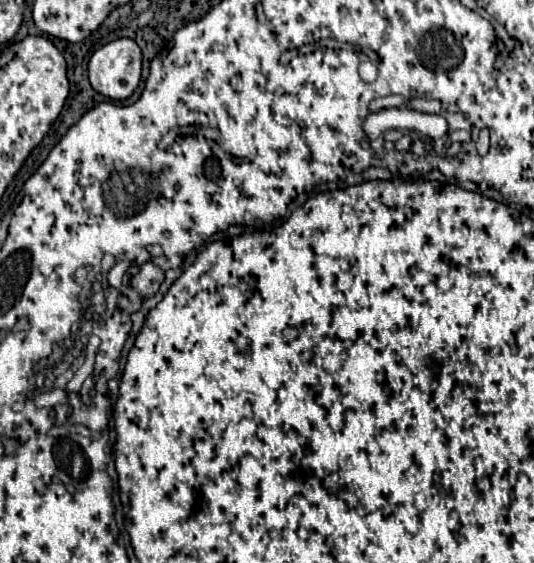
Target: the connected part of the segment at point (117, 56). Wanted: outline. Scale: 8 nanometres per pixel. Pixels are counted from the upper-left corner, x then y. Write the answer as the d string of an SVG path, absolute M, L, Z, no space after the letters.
M119 38L101 46L89 60L93 90L111 100L127 100L141 82L141 50L135 40Z

